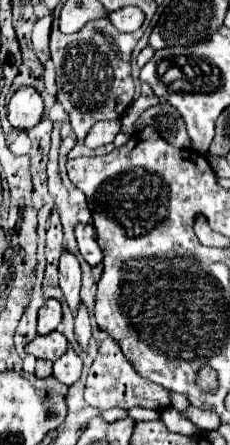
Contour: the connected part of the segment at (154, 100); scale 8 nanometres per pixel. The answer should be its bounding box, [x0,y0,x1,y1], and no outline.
[121,95,159,136]

